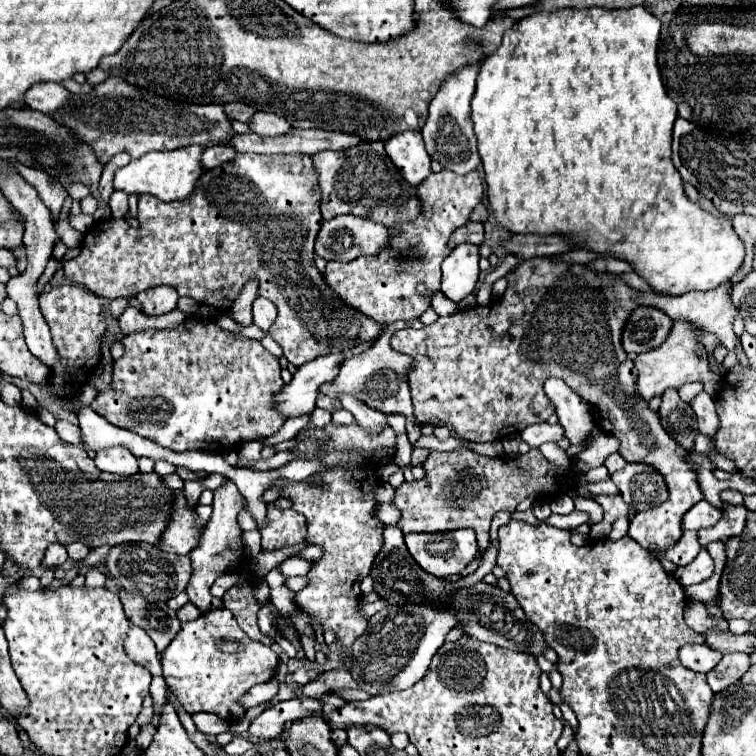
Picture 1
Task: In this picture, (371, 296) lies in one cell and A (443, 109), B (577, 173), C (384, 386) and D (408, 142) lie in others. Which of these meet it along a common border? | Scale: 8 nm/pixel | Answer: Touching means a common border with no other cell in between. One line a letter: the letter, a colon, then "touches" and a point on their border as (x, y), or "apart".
A: touches (459, 173)
B: touches (484, 184)
C: touches (397, 320)
D: touches (425, 179)

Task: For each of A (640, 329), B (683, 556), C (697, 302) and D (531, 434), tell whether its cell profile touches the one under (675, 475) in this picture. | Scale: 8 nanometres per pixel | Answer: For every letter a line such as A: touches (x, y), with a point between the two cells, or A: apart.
A: touches (623, 328)
B: touches (676, 543)
C: touches (639, 299)
D: touches (532, 423)

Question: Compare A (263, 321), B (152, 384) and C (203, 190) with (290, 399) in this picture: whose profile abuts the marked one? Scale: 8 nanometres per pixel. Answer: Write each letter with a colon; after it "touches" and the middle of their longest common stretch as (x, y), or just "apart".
A: apart
B: touches (277, 406)
C: touches (319, 356)

